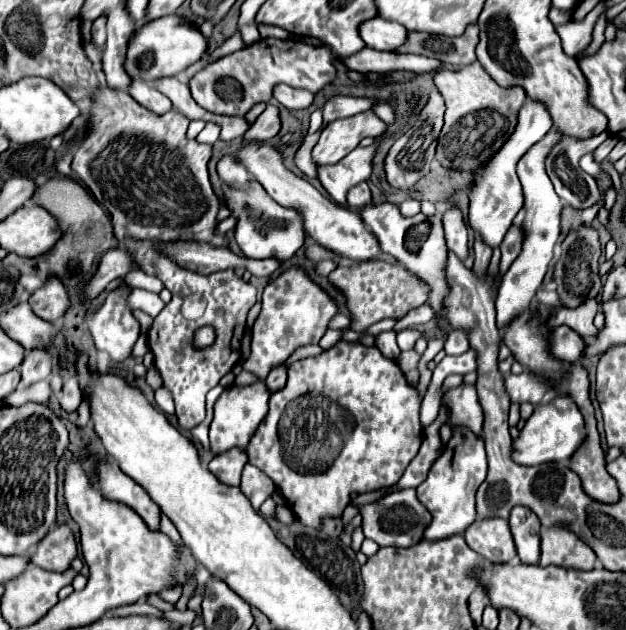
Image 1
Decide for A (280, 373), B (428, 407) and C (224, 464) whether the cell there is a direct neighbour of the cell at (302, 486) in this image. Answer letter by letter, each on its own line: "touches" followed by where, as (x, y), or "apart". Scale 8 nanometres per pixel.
A: touches (284, 384)
B: touches (419, 415)
C: touches (246, 455)

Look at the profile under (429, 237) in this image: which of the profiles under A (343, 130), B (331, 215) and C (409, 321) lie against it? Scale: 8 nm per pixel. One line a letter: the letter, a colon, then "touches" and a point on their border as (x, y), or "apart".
A: apart
B: touches (370, 231)
C: touches (431, 308)

